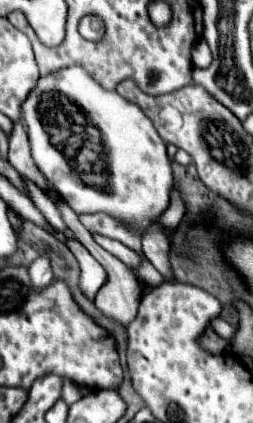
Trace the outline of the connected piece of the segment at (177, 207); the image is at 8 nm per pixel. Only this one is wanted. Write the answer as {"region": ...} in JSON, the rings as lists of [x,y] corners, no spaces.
{"region":[[[173,185],[173,189],[171,189],[171,205],[167,207],[167,213],[163,213],[163,221],[159,221],[159,223],[167,225],[167,229],[177,229],[183,215],[185,215],[185,201],[183,201],[181,193],[177,191],[177,187]]]}

